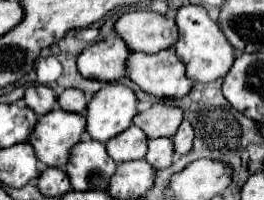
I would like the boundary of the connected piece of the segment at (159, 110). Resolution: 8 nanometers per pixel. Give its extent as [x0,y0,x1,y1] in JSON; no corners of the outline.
[133,104,183,138]

